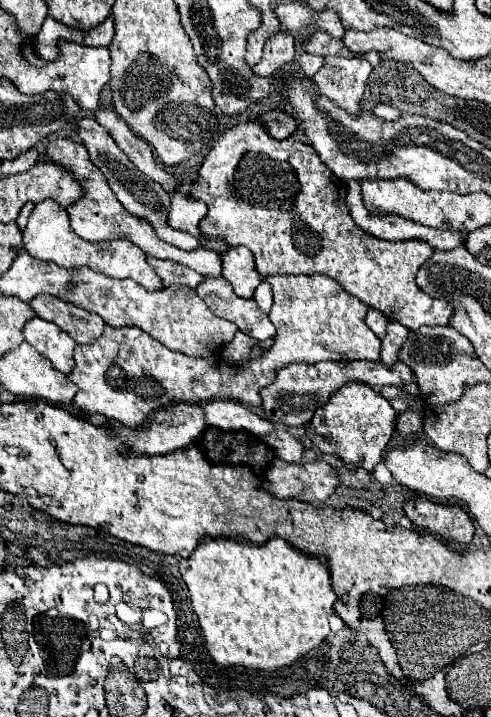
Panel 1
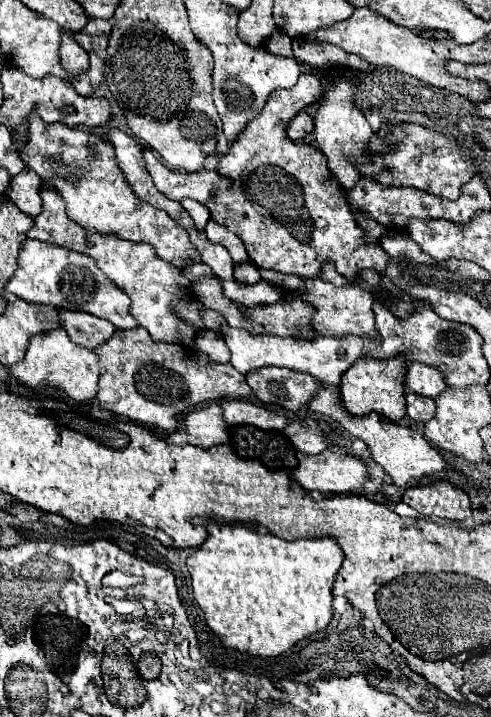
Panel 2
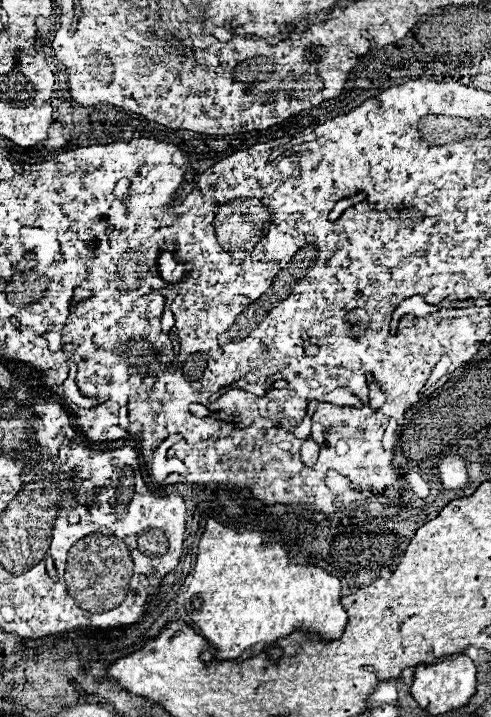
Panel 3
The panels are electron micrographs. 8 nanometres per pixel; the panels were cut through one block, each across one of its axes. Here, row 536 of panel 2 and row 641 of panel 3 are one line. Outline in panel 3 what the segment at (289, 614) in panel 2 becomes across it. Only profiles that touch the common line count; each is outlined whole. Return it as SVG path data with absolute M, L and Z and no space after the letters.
M210 518L210 520L206 522L204 534L202 534L202 538L200 538L200 542L198 542L196 568L194 568L192 582L190 582L188 592L186 592L186 612L190 614L192 622L194 622L194 624L198 626L198 630L202 632L200 636L204 636L210 646L216 646L216 648L220 650L220 652L216 652L216 654L212 654L212 652L202 652L202 660L206 660L206 662L210 662L210 660L218 660L218 662L222 662L222 660L238 660L244 650L250 650L250 648L254 648L254 646L258 646L258 644L262 644L262 646L264 646L264 652L270 654L270 658L272 658L274 662L278 662L278 658L282 658L282 654L284 654L282 648L278 648L278 640L280 640L280 638L286 638L286 636L290 636L292 632L302 630L302 632L318 634L320 640L330 642L330 640L334 640L334 638L340 638L340 636L344 634L344 630L346 630L346 624L348 624L348 614L346 614L346 610L344 610L342 604L340 604L340 580L338 580L336 576L328 574L326 570L322 570L322 568L318 568L318 566L292 564L292 562L288 560L286 544L276 542L276 540L274 540L272 536L268 536L268 534L252 532L252 530L232 530L232 528L226 528L226 526L218 524L214 518Z

